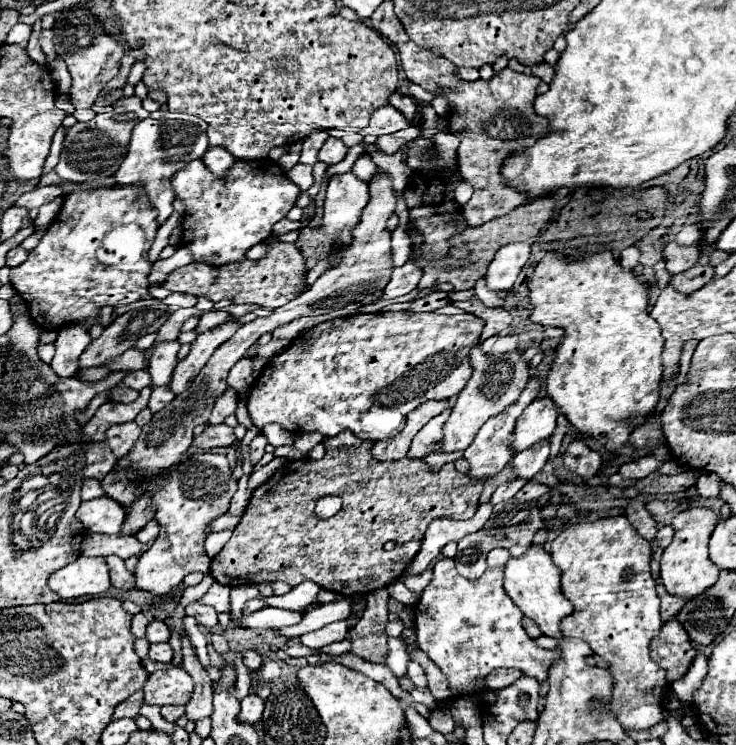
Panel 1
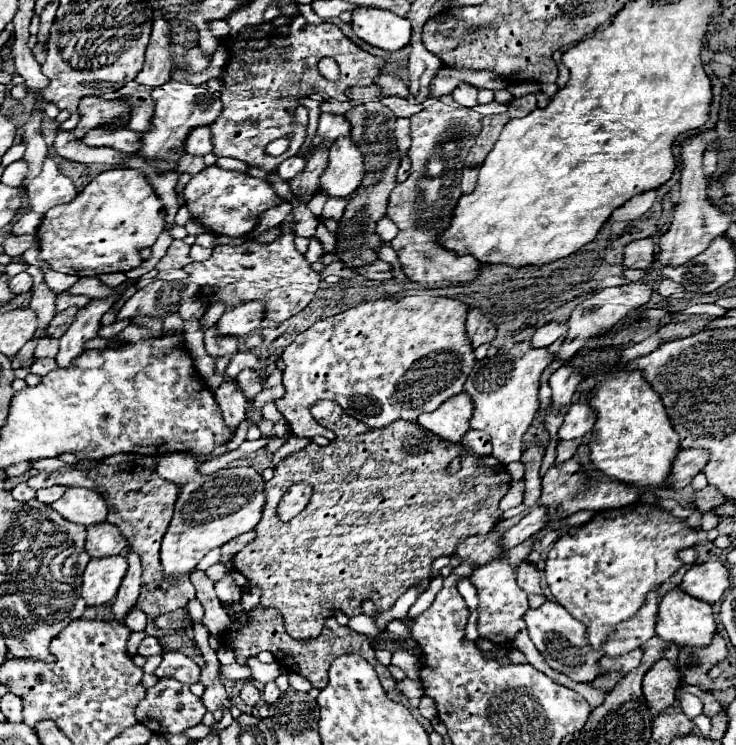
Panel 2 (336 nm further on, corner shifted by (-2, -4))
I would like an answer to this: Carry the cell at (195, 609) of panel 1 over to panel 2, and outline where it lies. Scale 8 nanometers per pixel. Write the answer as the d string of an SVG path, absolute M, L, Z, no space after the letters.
M178 609L178 611L172 611L172 613L166 613L166 615L156 617L154 623L160 629L182 629L186 623L192 623L192 619L186 615L184 609Z

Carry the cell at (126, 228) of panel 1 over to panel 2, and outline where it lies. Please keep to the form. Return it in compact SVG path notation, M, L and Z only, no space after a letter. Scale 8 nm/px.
M110 169L96 175L70 203L50 209L38 229L42 259L48 261L50 269L60 273L70 273L78 277L96 277L102 273L130 271L142 263L140 251L152 247L158 235L164 231L164 203L152 189L144 171L136 169Z

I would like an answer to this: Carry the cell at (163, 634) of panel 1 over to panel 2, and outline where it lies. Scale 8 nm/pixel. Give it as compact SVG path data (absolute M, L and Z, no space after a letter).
M144 637L142 643L138 645L138 655L150 657L150 655L160 655L160 653L162 653L162 647L156 637Z

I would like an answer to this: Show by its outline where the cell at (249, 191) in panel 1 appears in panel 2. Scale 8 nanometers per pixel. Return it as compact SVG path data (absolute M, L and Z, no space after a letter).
M216 165L206 167L188 181L188 185L184 187L184 199L186 207L198 223L202 223L216 235L228 237L248 235L256 227L258 215L262 211L284 201L266 179L254 179L240 171L224 171Z

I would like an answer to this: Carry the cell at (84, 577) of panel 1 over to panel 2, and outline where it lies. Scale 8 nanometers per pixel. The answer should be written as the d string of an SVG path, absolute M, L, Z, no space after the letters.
M124 555L90 559L82 577L82 597L86 599L86 605L110 603L120 589L126 569L128 561Z

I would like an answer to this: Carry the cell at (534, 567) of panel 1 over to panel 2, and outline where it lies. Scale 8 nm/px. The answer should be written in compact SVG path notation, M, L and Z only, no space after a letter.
M546 601L538 609L528 609L528 613L524 615L524 621L528 625L532 643L536 645L536 649L542 653L542 657L552 669L564 673L576 683L590 683L596 677L600 677L602 671L598 667L598 659L604 655L604 651L592 649L588 645L586 627L580 621L576 621L572 615L568 615L568 611L562 605L554 601Z

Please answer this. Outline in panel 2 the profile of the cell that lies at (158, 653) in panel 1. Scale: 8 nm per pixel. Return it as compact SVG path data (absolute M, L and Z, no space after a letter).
M168 651L162 657L162 663L154 671L158 678L174 678L186 685L200 681L200 667L180 651Z

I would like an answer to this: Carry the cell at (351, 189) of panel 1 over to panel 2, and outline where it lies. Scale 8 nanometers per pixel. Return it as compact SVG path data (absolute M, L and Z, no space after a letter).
M338 137L330 147L330 163L320 177L320 189L332 197L352 195L364 177L364 159L350 137Z

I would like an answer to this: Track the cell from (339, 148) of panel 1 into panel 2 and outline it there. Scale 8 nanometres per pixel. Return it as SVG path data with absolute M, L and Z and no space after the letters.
M320 113L320 117L318 117L318 135L324 141L334 141L336 137L350 135L350 123L344 115Z

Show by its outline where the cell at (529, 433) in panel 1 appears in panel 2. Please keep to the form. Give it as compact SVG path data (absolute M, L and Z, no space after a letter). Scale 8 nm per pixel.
M564 365L558 371L552 373L548 385L552 387L552 409L562 409L572 403L572 397L576 393L578 383L586 377L582 369L576 369L572 365Z

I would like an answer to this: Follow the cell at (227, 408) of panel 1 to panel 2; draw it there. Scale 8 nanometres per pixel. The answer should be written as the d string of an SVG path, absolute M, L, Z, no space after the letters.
M244 369L238 375L238 387L244 391L246 397L254 397L262 391L262 379L260 373L254 369Z

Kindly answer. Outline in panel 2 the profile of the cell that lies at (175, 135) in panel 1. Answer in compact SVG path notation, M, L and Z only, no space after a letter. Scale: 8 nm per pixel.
M172 79L160 87L154 87L152 97L156 101L152 129L142 135L140 153L144 155L144 159L158 165L162 171L172 171L172 165L184 155L182 147L186 135L194 127L214 123L216 117L222 113L222 101L214 93L210 93L204 85L192 85L192 83L172 81Z

